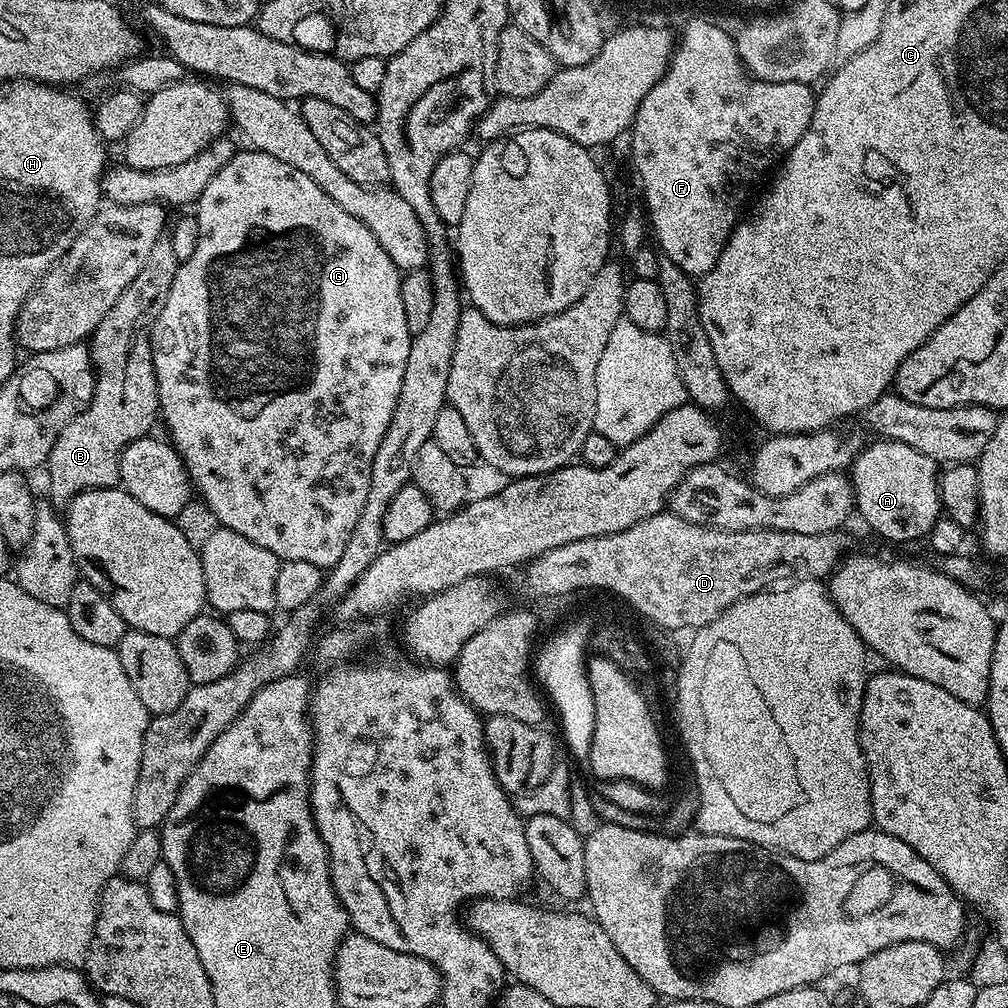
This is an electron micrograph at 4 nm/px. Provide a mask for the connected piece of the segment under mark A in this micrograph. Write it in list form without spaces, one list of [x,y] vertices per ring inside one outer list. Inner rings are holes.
[[[877,439],[875,442],[869,443],[856,455],[856,459],[850,465],[850,479],[852,481],[852,489],[856,495],[855,511],[860,512],[860,516],[881,536],[884,540],[893,540],[896,544],[904,544],[907,540],[920,540],[923,541],[928,535],[928,531],[934,526],[934,522],[940,519],[942,509],[940,506],[940,486],[938,483],[938,465],[935,460],[926,458],[926,454],[918,454],[918,450],[914,450],[914,446],[906,446],[897,440],[882,440]]]

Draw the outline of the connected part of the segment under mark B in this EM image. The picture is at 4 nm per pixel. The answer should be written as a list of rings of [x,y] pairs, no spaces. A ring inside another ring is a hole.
[[[167,238],[154,242],[150,255],[146,257],[146,263],[134,282],[118,294],[118,302],[110,306],[106,318],[98,322],[98,326],[90,337],[92,349],[92,366],[96,370],[96,389],[92,395],[92,401],[83,408],[77,416],[69,422],[58,434],[54,446],[48,455],[47,468],[50,472],[50,490],[48,496],[54,503],[60,506],[67,505],[79,492],[85,492],[91,488],[115,488],[120,484],[120,459],[124,448],[130,446],[138,438],[149,435],[152,427],[158,424],[160,403],[158,402],[158,386],[154,374],[154,362],[152,361],[152,341],[150,333],[152,323],[162,314],[162,306],[166,306],[166,298],[170,295],[170,286],[174,283],[174,274],[178,267],[178,261],[174,249],[170,247]]]

